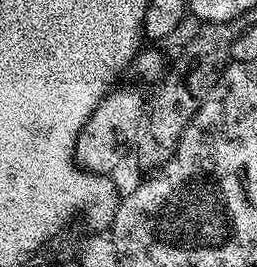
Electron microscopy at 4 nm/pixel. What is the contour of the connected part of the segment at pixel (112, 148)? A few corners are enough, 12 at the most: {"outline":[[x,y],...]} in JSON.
{"outline":[[135,89],[103,96],[77,135],[75,162],[114,174],[145,125]]}

